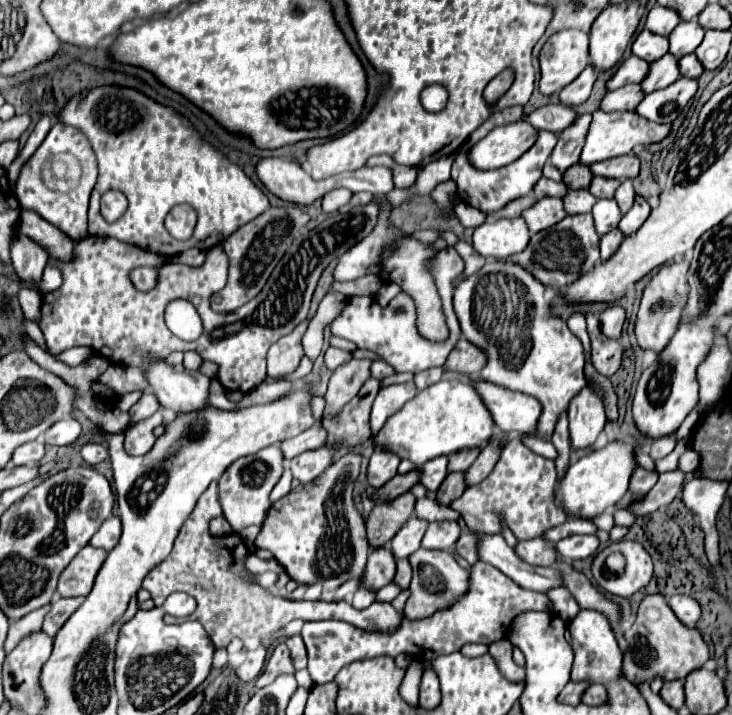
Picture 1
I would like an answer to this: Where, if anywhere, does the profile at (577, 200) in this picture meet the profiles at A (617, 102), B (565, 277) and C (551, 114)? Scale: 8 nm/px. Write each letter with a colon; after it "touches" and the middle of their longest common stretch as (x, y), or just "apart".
A: apart
B: touches (579, 213)
C: apart

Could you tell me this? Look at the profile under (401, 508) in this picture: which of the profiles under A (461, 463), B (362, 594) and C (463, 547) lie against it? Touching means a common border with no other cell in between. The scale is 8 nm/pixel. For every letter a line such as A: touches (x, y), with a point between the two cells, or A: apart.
A: apart
B: apart
C: apart

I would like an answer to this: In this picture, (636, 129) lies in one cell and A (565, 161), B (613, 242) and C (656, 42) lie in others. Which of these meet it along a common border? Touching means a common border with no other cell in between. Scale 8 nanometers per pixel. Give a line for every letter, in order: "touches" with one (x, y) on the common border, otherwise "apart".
A: touches (586, 137)
B: apart
C: apart

